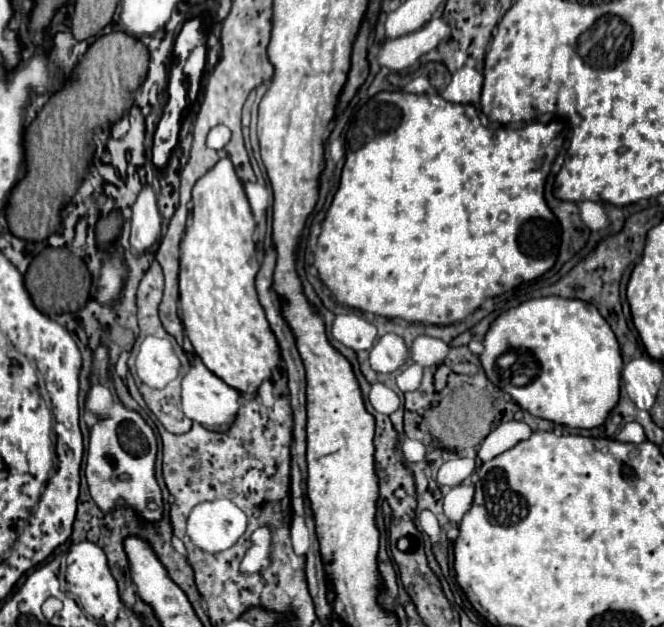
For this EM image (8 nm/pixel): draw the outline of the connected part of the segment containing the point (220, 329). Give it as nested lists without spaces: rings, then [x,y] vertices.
[[[221,159],[205,177],[193,187],[191,223],[181,241],[181,269],[179,269],[179,309],[185,333],[201,357],[205,367],[225,381],[241,395],[255,395],[263,381],[271,379],[281,369],[281,353],[277,339],[265,319],[265,311],[257,299],[255,275],[259,271],[255,241],[255,221],[241,179],[235,175],[233,163]]]

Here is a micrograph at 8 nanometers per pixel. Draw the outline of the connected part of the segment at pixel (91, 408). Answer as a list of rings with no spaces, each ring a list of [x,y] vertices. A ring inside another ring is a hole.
[[[93,383],[85,409],[95,415],[95,425],[91,427],[89,437],[89,451],[87,451],[87,467],[85,477],[89,483],[89,491],[93,501],[99,505],[101,511],[111,513],[119,501],[123,501],[127,507],[133,507],[137,517],[145,521],[145,525],[155,525],[163,517],[163,499],[161,489],[155,479],[155,455],[157,455],[157,439],[153,429],[145,423],[145,419],[133,411],[127,409],[119,397],[111,391],[107,383]],[[153,497],[159,509],[149,511],[147,499]]]

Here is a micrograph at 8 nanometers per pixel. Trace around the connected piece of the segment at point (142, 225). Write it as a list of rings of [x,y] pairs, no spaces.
[[[145,185],[133,205],[131,233],[129,233],[131,253],[135,257],[143,255],[159,239],[159,233],[161,233],[161,217],[157,211],[155,189]]]

